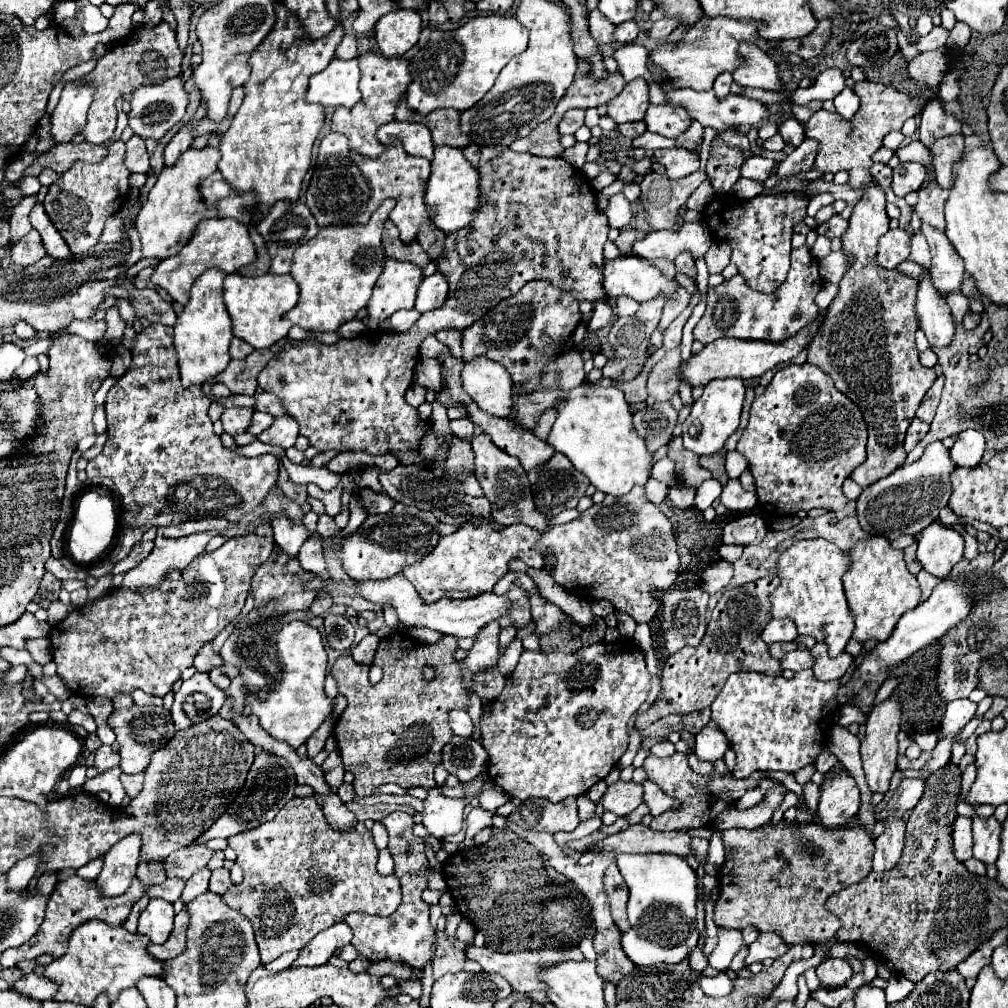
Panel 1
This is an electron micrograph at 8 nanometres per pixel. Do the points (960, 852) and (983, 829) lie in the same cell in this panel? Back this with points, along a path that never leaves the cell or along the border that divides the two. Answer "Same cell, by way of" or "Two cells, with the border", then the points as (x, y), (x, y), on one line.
Two cells, with the border (972, 819), (972, 833), (974, 836), (974, 857)

